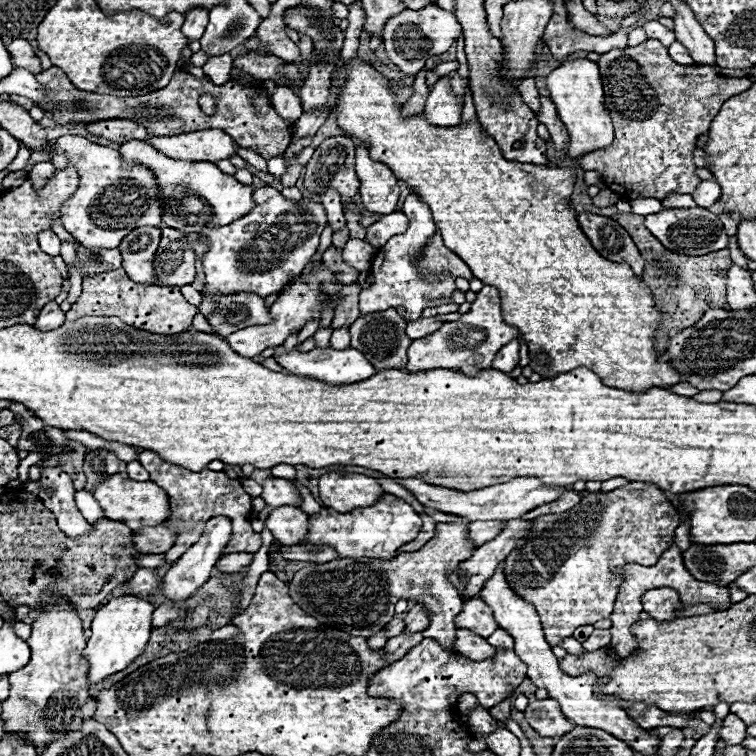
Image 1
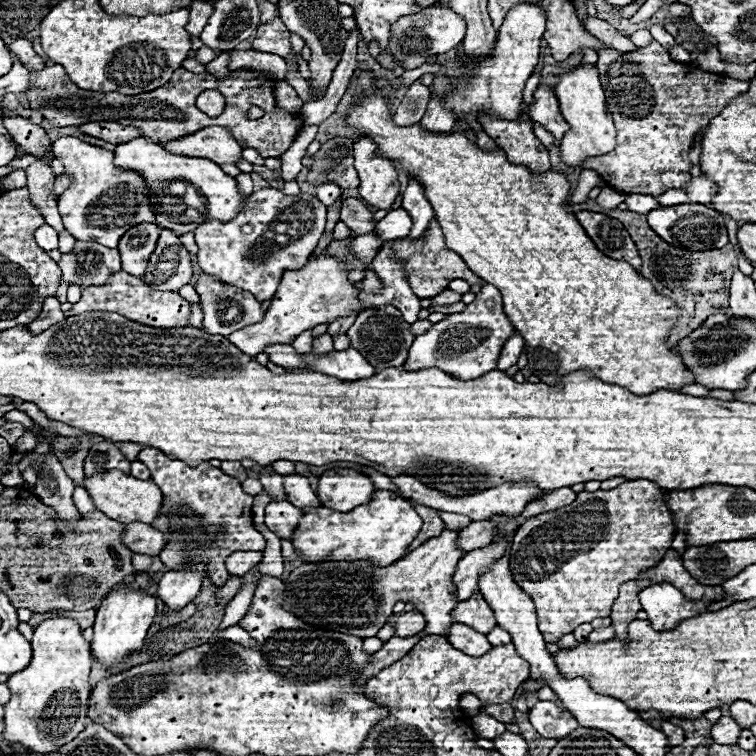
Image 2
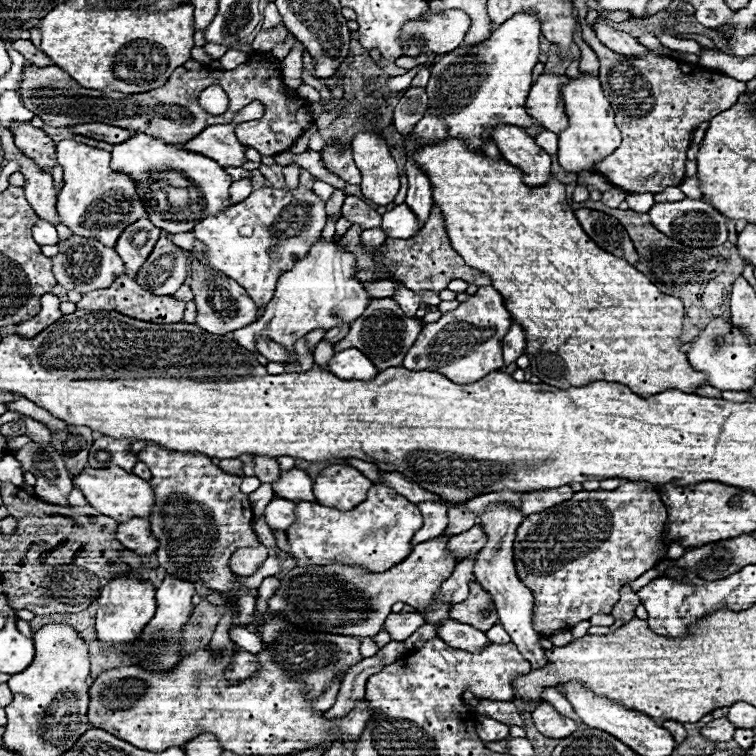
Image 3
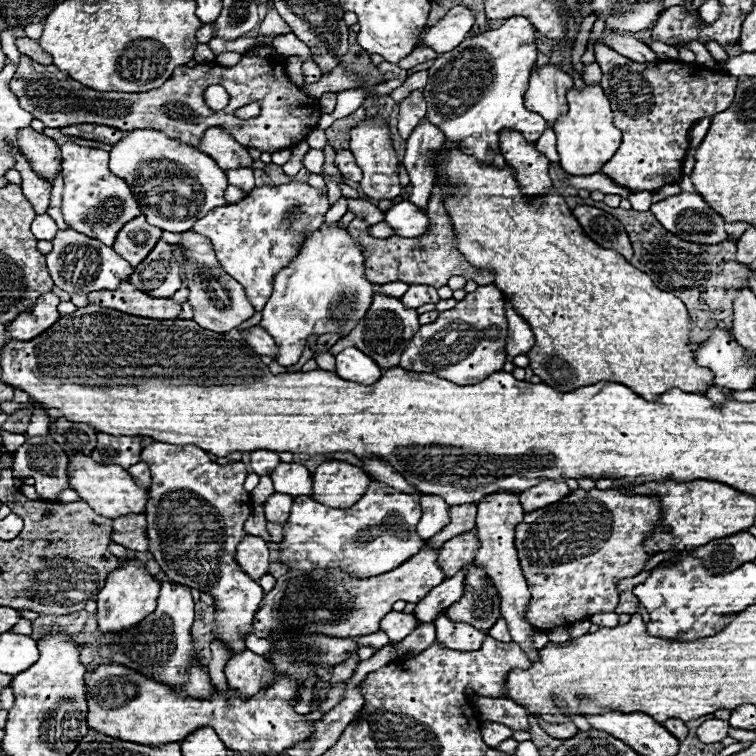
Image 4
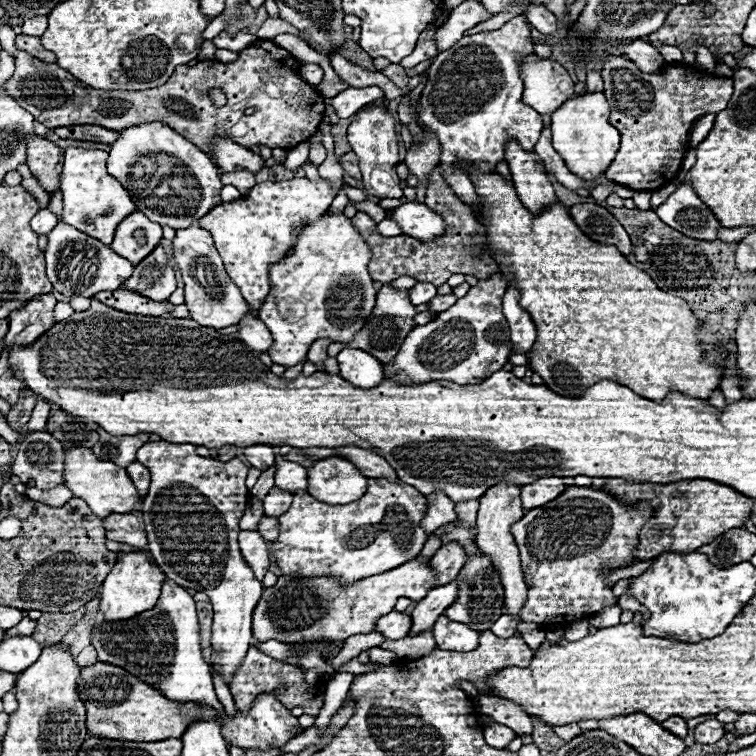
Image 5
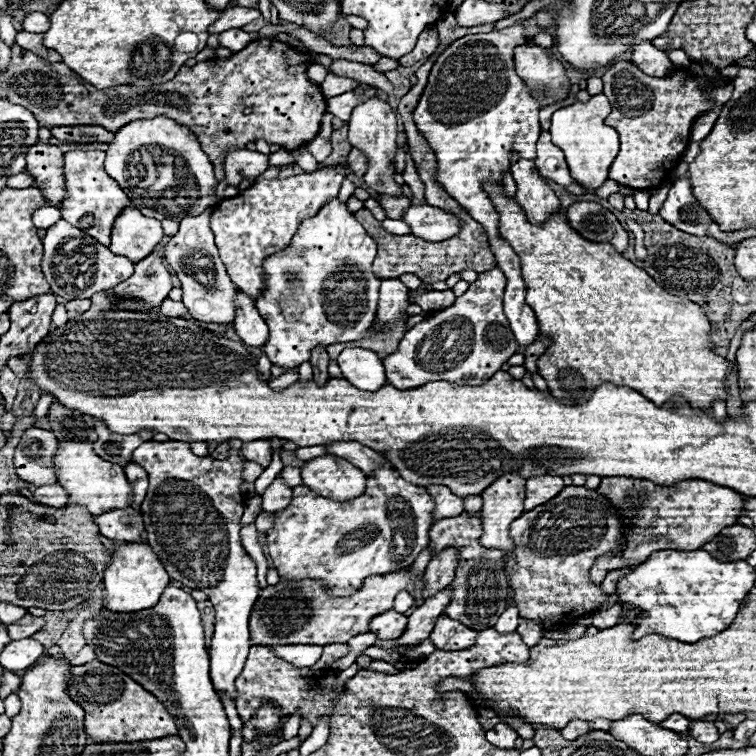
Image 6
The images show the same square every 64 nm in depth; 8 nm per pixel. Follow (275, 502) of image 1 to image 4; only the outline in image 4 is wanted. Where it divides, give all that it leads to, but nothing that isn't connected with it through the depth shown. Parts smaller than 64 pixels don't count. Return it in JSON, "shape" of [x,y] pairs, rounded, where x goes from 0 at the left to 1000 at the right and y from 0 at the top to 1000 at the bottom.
{"shape":[[[339,595],[339,598],[331,598],[331,614],[341,630],[360,630],[365,616],[370,614],[370,606],[365,598]]]}

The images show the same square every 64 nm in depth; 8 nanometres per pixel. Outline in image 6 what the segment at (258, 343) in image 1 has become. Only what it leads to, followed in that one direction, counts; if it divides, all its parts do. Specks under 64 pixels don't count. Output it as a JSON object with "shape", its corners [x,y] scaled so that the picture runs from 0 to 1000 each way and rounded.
{"shape":[[[439,265],[415,288],[397,296],[381,328],[349,344],[352,386],[339,397],[344,418],[357,434],[357,447],[347,460],[360,481],[373,487],[392,487],[410,476],[410,466],[418,458],[437,458],[447,452],[468,452],[484,444],[497,421],[503,370],[492,360],[492,344],[497,339],[495,317],[481,307],[471,288],[458,278],[458,270]]]}

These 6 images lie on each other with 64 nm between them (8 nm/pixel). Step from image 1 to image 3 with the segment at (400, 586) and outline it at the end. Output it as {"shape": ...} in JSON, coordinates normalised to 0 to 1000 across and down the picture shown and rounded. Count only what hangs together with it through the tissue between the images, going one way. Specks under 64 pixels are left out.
{"shape":[[[577,712],[577,714],[566,714],[561,720],[548,722],[548,728],[542,730],[542,735],[537,741],[532,741],[529,746],[519,749],[511,757],[487,757],[481,751],[471,751],[471,749],[460,749],[460,746],[434,746],[434,749],[394,749],[389,754],[384,754],[370,770],[370,778],[365,783],[365,788],[357,791],[357,810],[370,810],[376,812],[381,820],[386,820],[389,828],[402,831],[402,833],[418,833],[418,836],[437,836],[437,839],[452,839],[452,841],[471,841],[471,844],[481,844],[481,841],[495,841],[503,836],[511,815],[519,807],[519,799],[524,796],[534,796],[550,804],[550,810],[558,810],[563,823],[571,825],[574,831],[579,831],[585,825],[585,820],[593,820],[593,804],[595,799],[587,796],[577,796],[577,786],[582,783],[582,775],[587,767],[593,767],[593,762],[601,754],[603,738],[590,728],[595,712]]]}

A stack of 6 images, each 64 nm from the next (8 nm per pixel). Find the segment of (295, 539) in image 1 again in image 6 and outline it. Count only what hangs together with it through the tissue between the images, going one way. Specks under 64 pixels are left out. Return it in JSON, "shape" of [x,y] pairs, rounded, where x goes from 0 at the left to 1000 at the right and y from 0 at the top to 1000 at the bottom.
{"shape":[[[365,632],[354,648],[347,653],[347,669],[349,669],[349,677],[368,677],[368,675],[376,675],[386,661],[386,646],[378,643],[370,632]]]}

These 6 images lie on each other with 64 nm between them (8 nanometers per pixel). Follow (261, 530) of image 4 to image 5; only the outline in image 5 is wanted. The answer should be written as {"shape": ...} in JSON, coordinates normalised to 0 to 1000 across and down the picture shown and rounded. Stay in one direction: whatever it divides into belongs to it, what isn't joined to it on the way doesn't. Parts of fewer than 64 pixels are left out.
{"shape":[[[333,659],[331,661],[331,669],[328,669],[328,677],[323,680],[323,685],[317,688],[317,698],[320,701],[333,701],[333,704],[341,704],[341,693],[349,683],[349,675],[347,675],[347,661],[339,661]]]}

